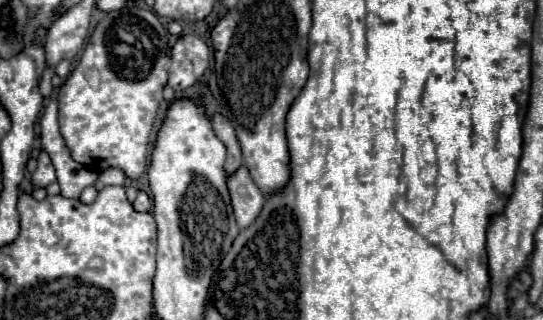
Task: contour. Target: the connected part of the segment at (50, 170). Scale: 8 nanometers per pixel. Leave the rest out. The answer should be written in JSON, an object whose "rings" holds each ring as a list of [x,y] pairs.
{"rings":[[[42,151],[40,157],[38,157],[38,167],[32,173],[32,185],[34,187],[48,187],[52,181],[56,181],[54,167],[52,167],[50,157],[46,155],[46,151]]]}

